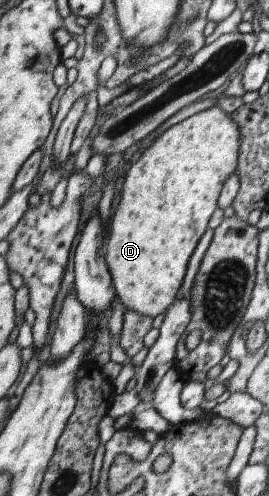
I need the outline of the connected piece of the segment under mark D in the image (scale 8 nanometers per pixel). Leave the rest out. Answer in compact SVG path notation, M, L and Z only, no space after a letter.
M212 106L183 119L179 123L175 123L161 132L161 134L140 153L137 161L128 168L120 189L121 195L119 195L119 203L117 203L117 207L115 207L115 211L113 211L113 216L111 217L111 230L109 231L109 236L104 246L105 255L103 256L105 265L107 265L108 272L111 276L113 289L116 291L116 297L128 310L137 311L139 315L154 318L156 315L159 315L159 313L164 313L170 306L170 303L175 297L175 293L177 293L177 289L181 287L181 279L183 279L183 275L185 275L187 260L191 257L191 253L193 253L197 241L199 241L199 238L205 232L207 221L211 213L215 211L216 201L219 197L221 187L223 187L223 181L236 170L237 149L239 149L239 129L237 129L237 125L231 121L231 117L229 117L221 107Z

